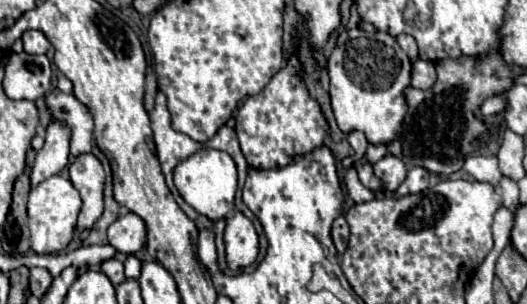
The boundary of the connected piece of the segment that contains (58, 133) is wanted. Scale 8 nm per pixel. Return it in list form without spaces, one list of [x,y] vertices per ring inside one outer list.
[[[52,118],[52,122],[46,126],[44,148],[36,154],[32,168],[32,188],[66,168],[70,160],[70,136],[70,128],[64,122]]]

